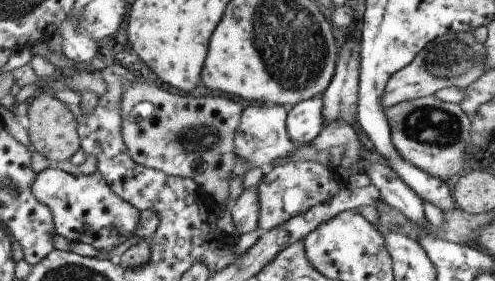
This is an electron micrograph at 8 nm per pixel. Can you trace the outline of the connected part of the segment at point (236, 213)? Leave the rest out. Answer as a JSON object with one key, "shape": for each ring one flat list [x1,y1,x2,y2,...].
{"shape":[[258,188,245,189,238,203,230,207,236,231,246,235,259,229,260,199]]}

